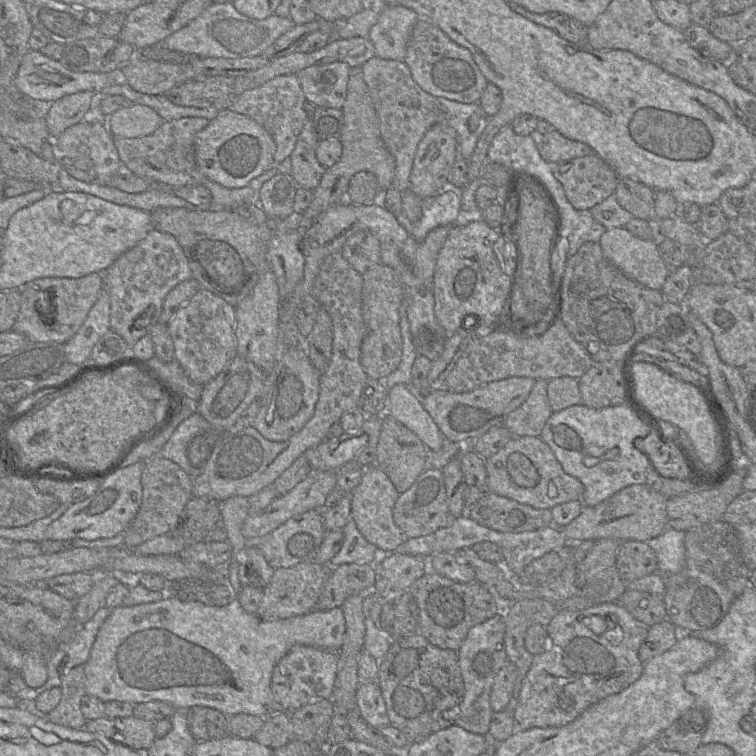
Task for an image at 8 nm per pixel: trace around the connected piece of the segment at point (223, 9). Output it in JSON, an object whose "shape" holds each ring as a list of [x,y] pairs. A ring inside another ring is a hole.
{"shape":[[[230,2],[212,3],[200,16],[179,31],[168,36],[161,45],[179,53],[201,58],[239,59],[261,56],[280,36],[291,30],[290,18],[271,15],[263,20],[249,18],[239,13]]]}

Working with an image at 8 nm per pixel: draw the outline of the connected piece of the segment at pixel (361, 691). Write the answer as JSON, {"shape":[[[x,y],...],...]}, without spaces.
{"shape":[[[360,681],[356,701],[359,714],[372,727],[380,729],[390,724],[386,704],[377,682]]]}

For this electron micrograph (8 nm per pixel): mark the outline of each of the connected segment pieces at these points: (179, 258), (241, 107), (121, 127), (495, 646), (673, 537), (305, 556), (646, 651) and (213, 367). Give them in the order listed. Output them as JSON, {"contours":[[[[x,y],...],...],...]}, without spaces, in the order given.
{"contours":[[[[152,229],[134,247],[121,255],[110,267],[102,272],[103,287],[110,295],[110,330],[120,335],[129,347],[142,336],[149,335],[150,327],[159,321],[163,302],[169,292],[181,282],[193,278],[185,253],[176,238]]],[[[281,75],[257,88],[243,92],[229,109],[253,119],[273,137],[276,143],[274,162],[275,165],[279,165],[290,158],[298,136],[313,108],[305,98],[297,75]]],[[[131,104],[105,116],[105,122],[113,137],[140,138],[154,133],[164,120],[146,105]]],[[[504,612],[472,627],[458,653],[458,664],[464,681],[464,696],[452,713],[454,725],[479,735],[488,735],[493,710],[490,703],[491,690],[497,673],[508,662],[505,650],[506,624]]],[[[667,528],[661,535],[647,541],[658,559],[658,572],[664,580],[686,567],[685,533]]],[[[309,510],[287,520],[271,533],[257,541],[249,541],[262,553],[274,569],[289,568],[302,562],[313,562],[322,544],[326,529],[321,510]]],[[[668,619],[649,627],[648,635],[639,649],[639,658],[644,664],[663,654],[677,643],[675,625]]],[[[200,288],[167,324],[175,359],[193,382],[200,385],[208,383],[237,355],[235,318],[233,306],[212,292]]]]}

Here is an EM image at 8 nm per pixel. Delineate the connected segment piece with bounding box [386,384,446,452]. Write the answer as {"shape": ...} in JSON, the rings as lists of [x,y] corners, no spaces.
{"shape":[[[397,384],[388,390],[386,414],[415,433],[429,450],[437,452],[443,447],[446,438],[423,407],[422,398],[404,384]]]}

